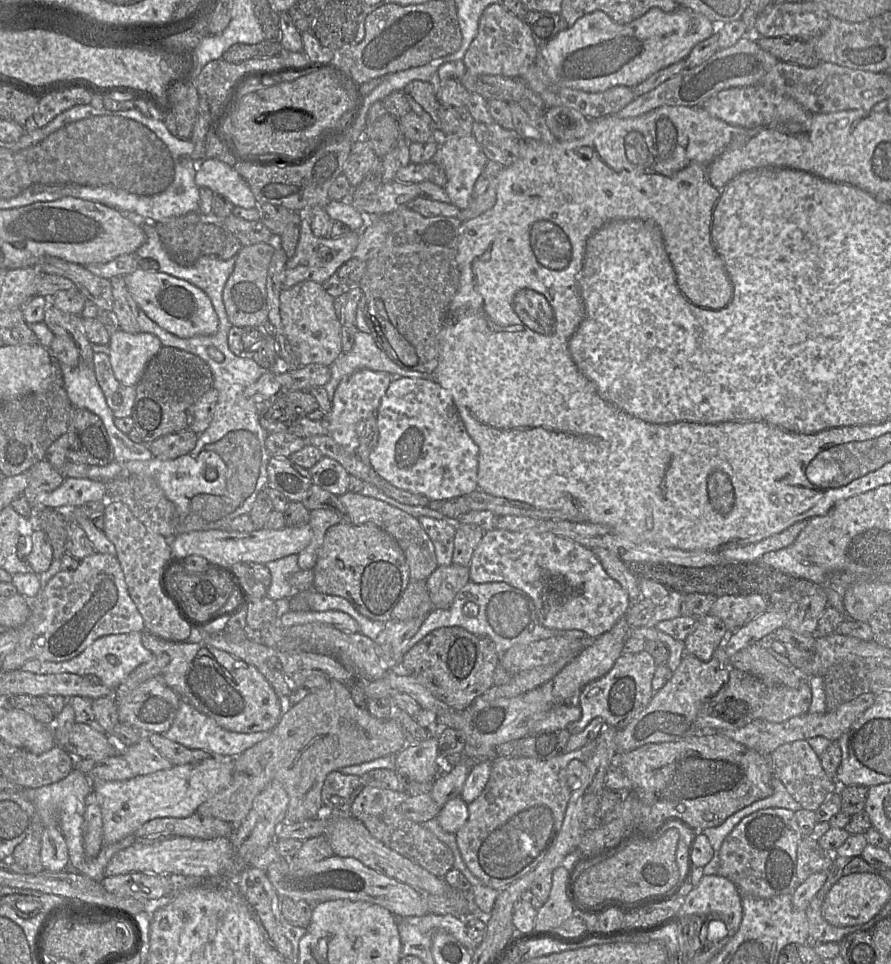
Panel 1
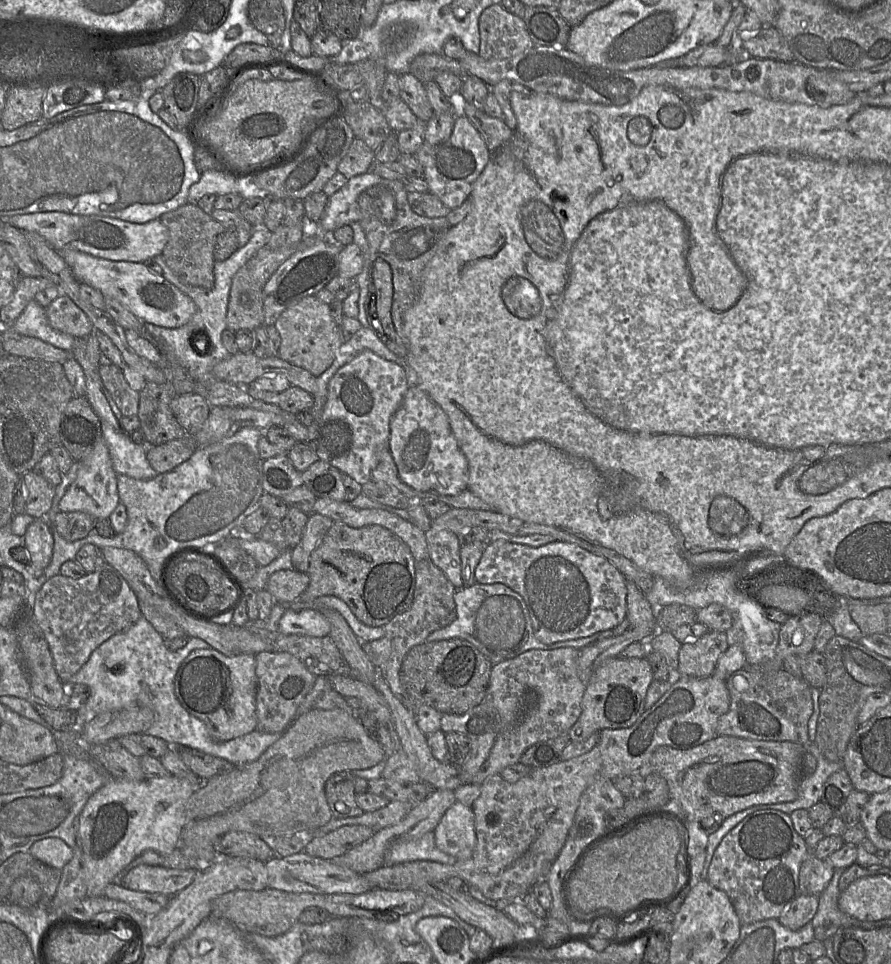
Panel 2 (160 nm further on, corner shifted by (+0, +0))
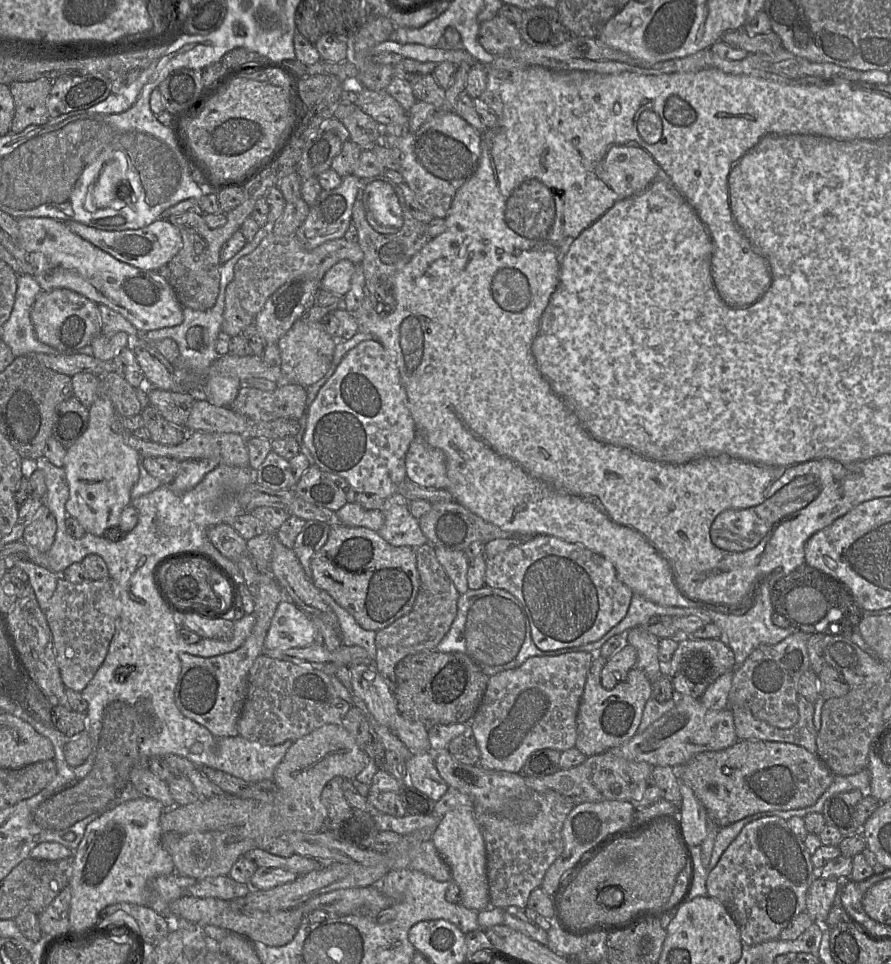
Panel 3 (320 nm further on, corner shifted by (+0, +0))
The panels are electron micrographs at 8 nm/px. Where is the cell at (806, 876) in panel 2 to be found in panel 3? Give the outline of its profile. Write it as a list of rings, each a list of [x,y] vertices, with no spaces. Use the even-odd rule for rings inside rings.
[[[817,877],[810,884],[806,894],[806,912],[816,924],[826,924],[827,916],[834,904],[842,881],[844,880]]]

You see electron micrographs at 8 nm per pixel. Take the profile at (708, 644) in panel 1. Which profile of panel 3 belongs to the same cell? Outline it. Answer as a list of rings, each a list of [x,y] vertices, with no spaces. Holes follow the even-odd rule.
[[[679,636],[678,647],[671,661],[664,667],[665,675],[671,680],[677,696],[700,699],[717,678],[735,670],[737,665],[734,652],[724,638],[694,639],[691,636]]]

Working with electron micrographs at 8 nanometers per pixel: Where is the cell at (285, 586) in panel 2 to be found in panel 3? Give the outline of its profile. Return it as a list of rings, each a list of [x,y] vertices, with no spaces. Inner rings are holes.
[[[269,572],[259,574],[259,592],[255,599],[256,624],[245,642],[235,651],[213,657],[180,654],[181,672],[174,691],[174,701],[179,711],[187,718],[206,727],[216,738],[238,736],[238,719],[245,702],[249,670],[258,656],[264,653],[264,641],[279,603],[285,599],[284,592]]]

